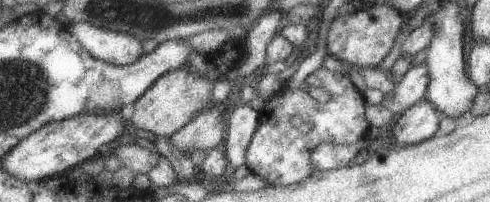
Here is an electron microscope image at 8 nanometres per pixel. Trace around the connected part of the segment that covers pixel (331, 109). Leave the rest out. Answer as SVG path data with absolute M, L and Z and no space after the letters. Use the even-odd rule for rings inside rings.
M321 66L305 78L304 87L281 89L258 109L259 121L245 150L245 165L250 173L258 174L269 185L288 186L309 177L315 170L310 153L322 143L354 144L368 135L369 123L364 117L363 96L344 73ZM308 88L325 88L331 98L318 102L310 97Z

